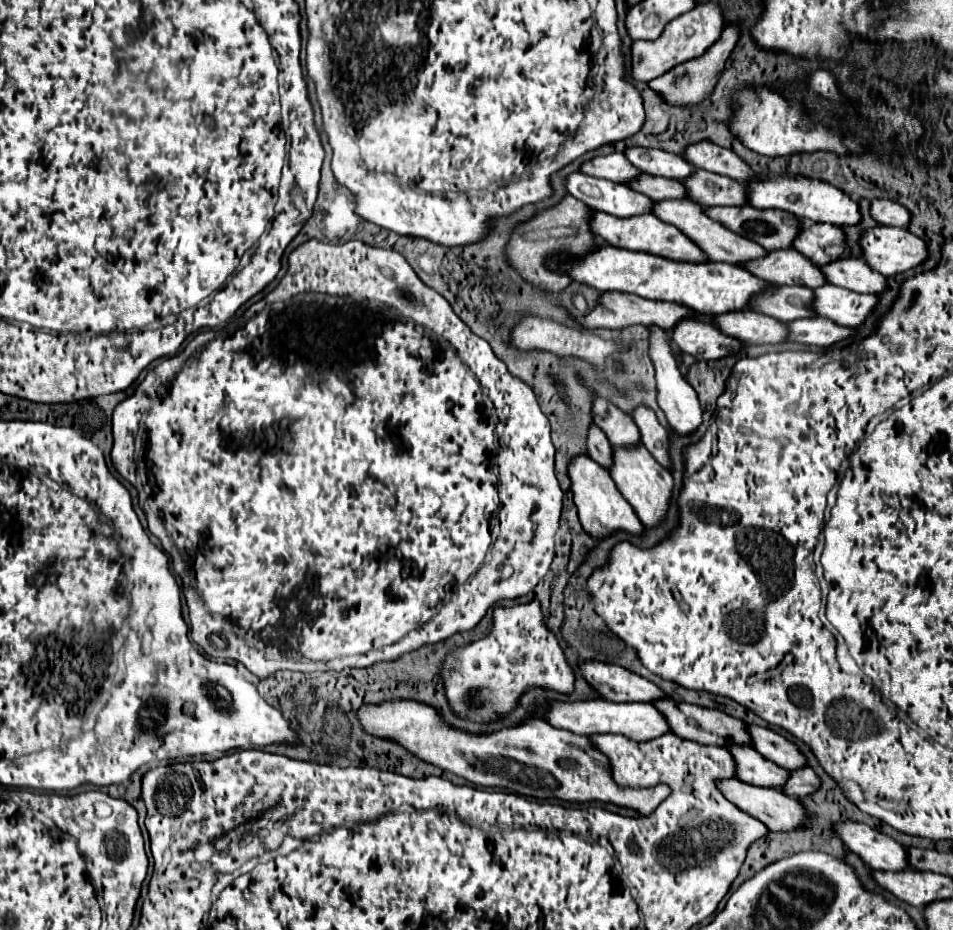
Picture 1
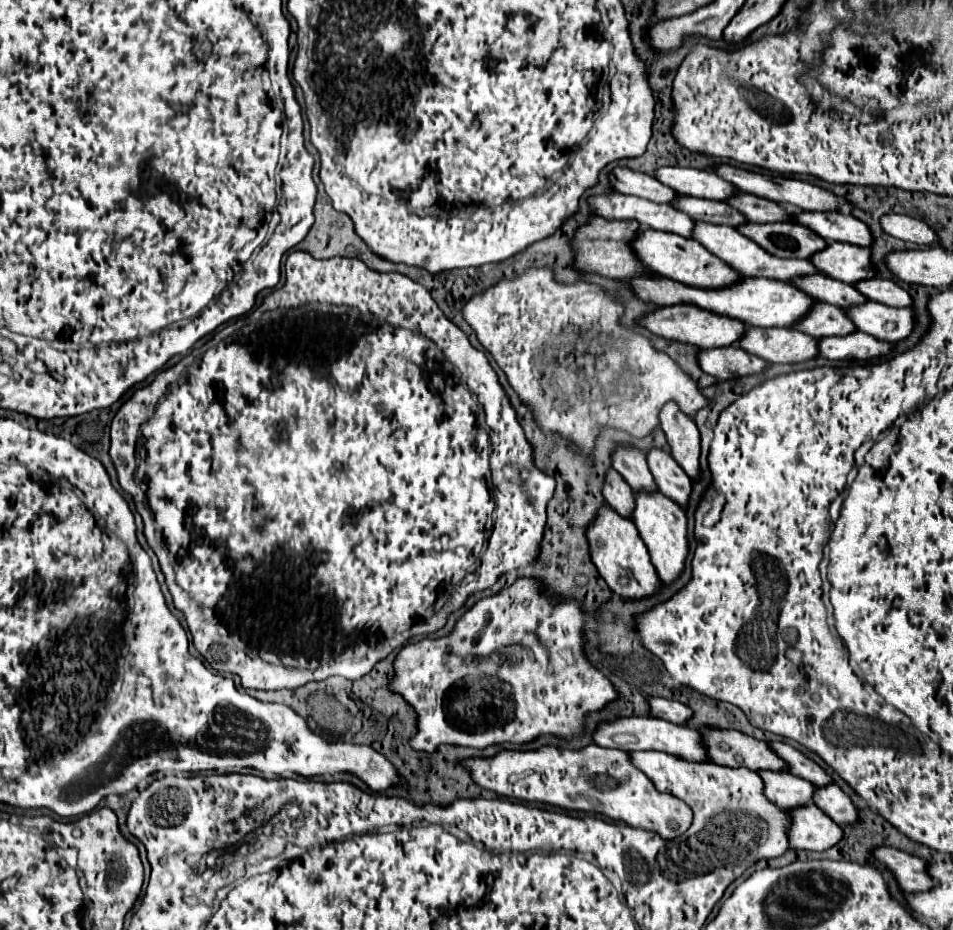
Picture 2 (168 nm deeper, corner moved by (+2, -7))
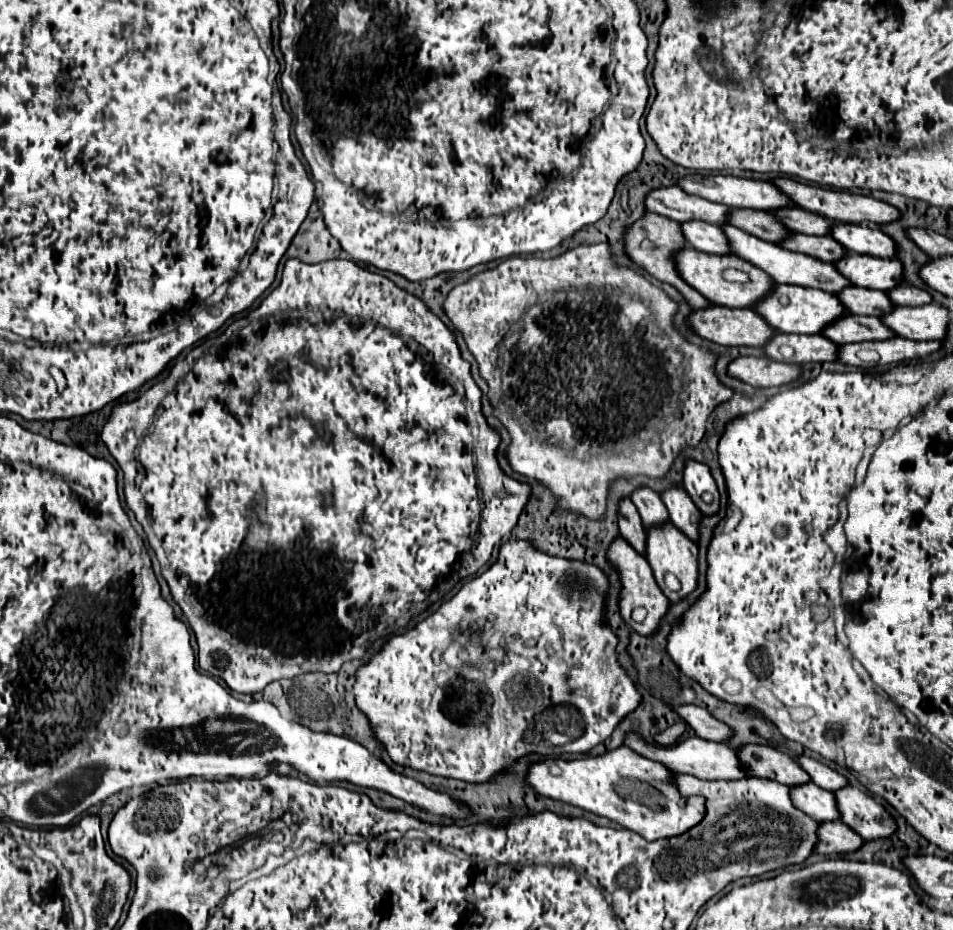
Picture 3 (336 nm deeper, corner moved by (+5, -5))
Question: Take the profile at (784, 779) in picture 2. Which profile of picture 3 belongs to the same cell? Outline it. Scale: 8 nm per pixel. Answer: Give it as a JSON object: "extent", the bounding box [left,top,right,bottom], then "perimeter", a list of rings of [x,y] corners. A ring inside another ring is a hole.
{"extent":[790,781,840,821],"perimeter":[[[808,781],[806,785],[790,787],[790,797],[794,801],[794,807],[798,807],[806,815],[814,817],[814,821],[840,819],[840,813],[836,809],[836,801],[834,801],[834,793],[814,785],[812,781]]]}

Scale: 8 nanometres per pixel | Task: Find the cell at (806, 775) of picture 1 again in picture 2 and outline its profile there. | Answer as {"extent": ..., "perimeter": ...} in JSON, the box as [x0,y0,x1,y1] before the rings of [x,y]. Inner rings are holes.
{"extent":[815,785,859,827],"perimeter":[[[829,785],[829,787],[817,789],[815,805],[821,807],[821,809],[823,809],[835,823],[839,823],[841,827],[859,821],[859,813],[857,813],[855,803],[853,803],[851,797],[849,797],[847,793],[843,793],[841,787],[837,787],[837,785]]]}

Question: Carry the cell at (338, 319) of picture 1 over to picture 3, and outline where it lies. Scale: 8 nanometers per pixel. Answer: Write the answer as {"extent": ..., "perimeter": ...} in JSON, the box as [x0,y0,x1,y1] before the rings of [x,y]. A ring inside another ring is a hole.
{"extent":[102,259,532,693],"perimeter":[[[286,259],[284,263],[284,273],[282,273],[282,281],[280,285],[260,303],[258,309],[250,311],[246,317],[242,317],[240,321],[234,321],[226,327],[224,333],[210,337],[206,341],[202,341],[204,345],[192,349],[184,361],[176,361],[176,365],[170,369],[168,377],[158,381],[156,385],[152,385],[144,395],[140,395],[138,399],[130,401],[130,403],[118,403],[112,413],[110,419],[104,425],[102,431],[102,441],[106,443],[110,455],[116,459],[116,463],[120,465],[122,473],[124,473],[124,493],[126,493],[126,503],[130,503],[134,509],[134,513],[138,515],[140,523],[142,523],[142,501],[138,501],[138,491],[140,497],[144,499],[144,509],[146,509],[146,517],[150,521],[150,527],[154,529],[156,537],[160,539],[160,545],[164,549],[164,555],[168,559],[170,569],[164,573],[168,575],[168,585],[172,591],[174,601],[180,605],[184,617],[188,619],[196,641],[198,641],[198,665],[204,673],[226,681],[226,685],[232,691],[238,693],[258,693],[262,691],[268,683],[278,681],[278,679],[290,679],[290,677],[298,677],[302,673],[336,673],[340,671],[340,667],[348,661],[354,659],[362,659],[364,653],[382,637],[392,635],[392,633],[400,633],[406,629],[406,625],[418,617],[420,613],[424,613],[424,607],[430,607],[432,603],[440,601],[446,593],[450,593],[464,577],[474,575],[484,563],[488,563],[488,559],[492,557],[492,551],[500,545],[500,541],[516,527],[522,511],[526,509],[530,497],[532,497],[532,487],[528,483],[520,483],[512,477],[508,477],[502,467],[498,465],[496,459],[496,451],[500,447],[500,433],[486,421],[484,413],[482,413],[482,391],[480,387],[474,383],[472,373],[470,373],[470,363],[462,359],[458,343],[456,343],[456,335],[428,309],[428,305],[418,299],[416,295],[400,289],[394,281],[390,281],[388,277],[384,277],[382,273],[374,273],[368,271],[360,265],[356,265],[354,261],[344,261],[344,259],[332,259],[332,261],[322,261],[322,263],[314,263],[308,265],[300,259]]]}

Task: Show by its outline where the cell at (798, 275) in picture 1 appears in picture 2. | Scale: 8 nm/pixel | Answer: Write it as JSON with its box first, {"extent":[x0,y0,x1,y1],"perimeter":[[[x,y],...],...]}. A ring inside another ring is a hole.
{"extent":[793,275,867,309],"perimeter":[[[809,275],[809,279],[795,279],[793,285],[801,287],[801,291],[805,291],[807,295],[813,295],[813,299],[831,303],[841,309],[849,309],[867,301],[867,297],[859,293],[853,285],[835,281],[827,275]]]}

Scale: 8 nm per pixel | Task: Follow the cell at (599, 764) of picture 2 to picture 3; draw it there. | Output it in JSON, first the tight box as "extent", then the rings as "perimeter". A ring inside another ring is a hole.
{"extent":[524,747,704,841],"perimeter":[[[618,747],[586,759],[546,759],[532,763],[524,783],[538,795],[570,803],[600,817],[608,817],[626,829],[640,833],[648,841],[666,839],[688,831],[704,817],[704,799],[690,797],[680,807],[680,795],[672,783],[672,773],[662,763],[646,759],[628,747]]]}

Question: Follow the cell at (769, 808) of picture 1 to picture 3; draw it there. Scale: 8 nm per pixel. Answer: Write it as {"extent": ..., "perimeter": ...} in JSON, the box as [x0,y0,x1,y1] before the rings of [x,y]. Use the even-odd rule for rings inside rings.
{"extent":[814,821,862,855],"perimeter":[[[824,821],[818,825],[818,843],[814,845],[814,851],[822,855],[848,853],[856,851],[862,843],[862,837],[856,835],[842,821]]]}

